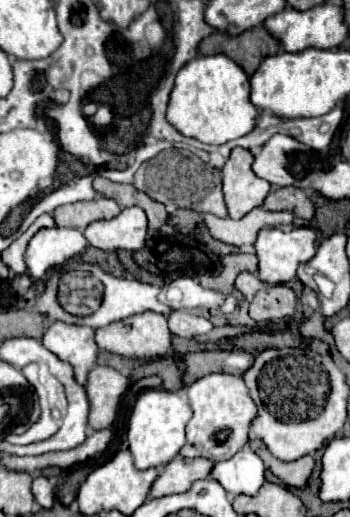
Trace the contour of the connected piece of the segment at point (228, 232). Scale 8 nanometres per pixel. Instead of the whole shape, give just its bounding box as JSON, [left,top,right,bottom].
[204,207,294,245]

